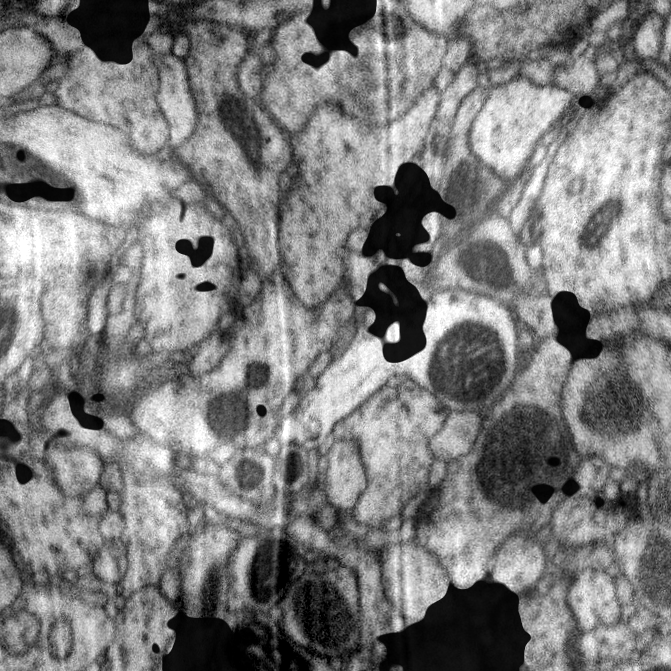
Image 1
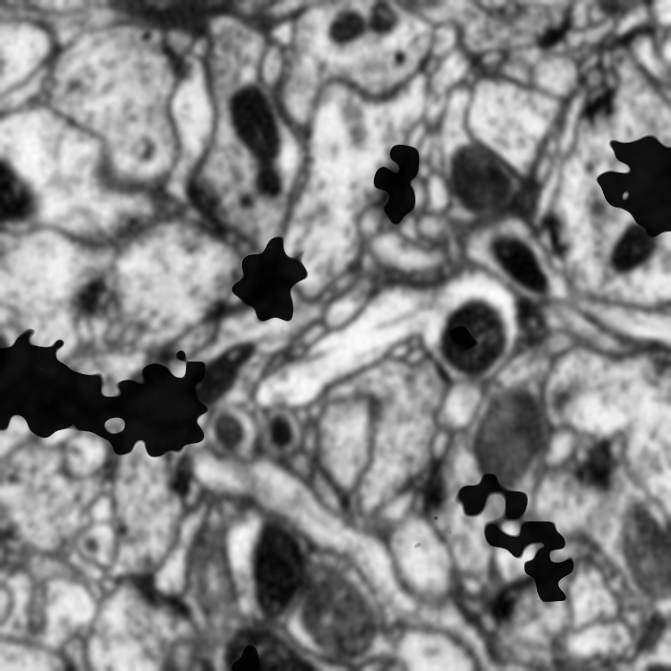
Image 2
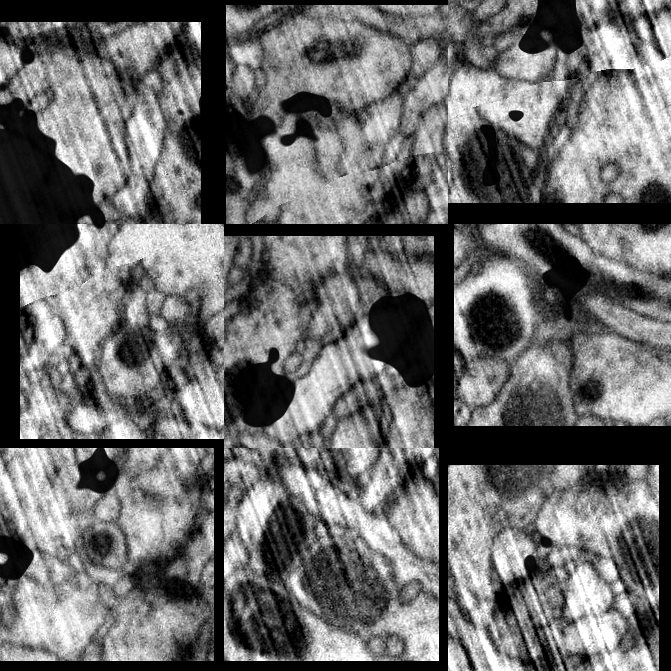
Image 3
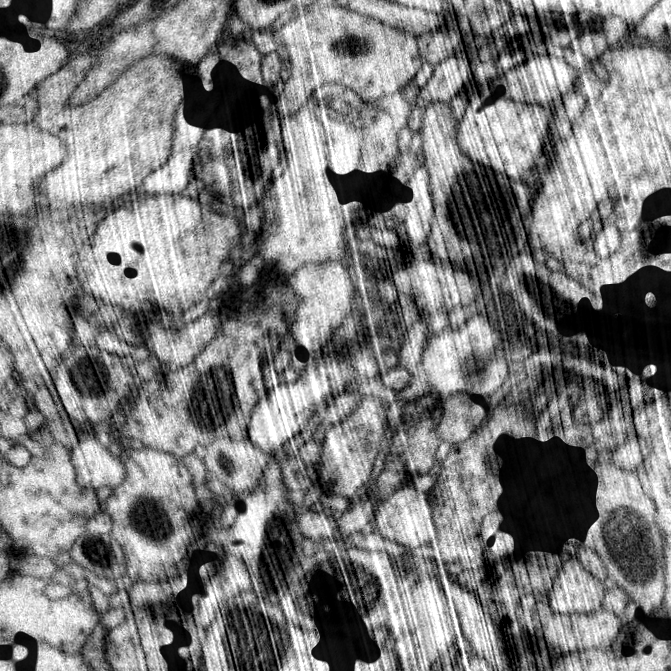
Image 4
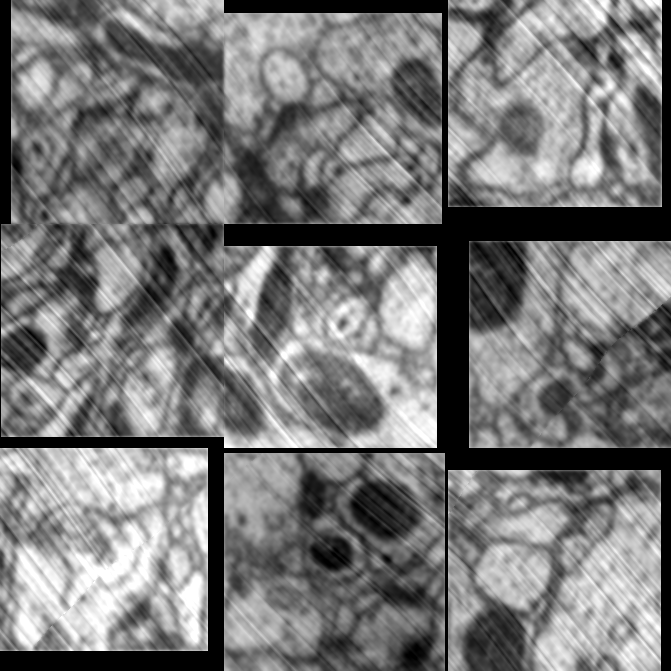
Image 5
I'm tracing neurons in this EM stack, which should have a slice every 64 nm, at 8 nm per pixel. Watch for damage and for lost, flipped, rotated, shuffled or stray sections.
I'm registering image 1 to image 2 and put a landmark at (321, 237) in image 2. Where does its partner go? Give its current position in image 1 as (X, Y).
(311, 245)

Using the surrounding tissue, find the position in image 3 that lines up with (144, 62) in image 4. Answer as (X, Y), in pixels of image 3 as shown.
(96, 74)

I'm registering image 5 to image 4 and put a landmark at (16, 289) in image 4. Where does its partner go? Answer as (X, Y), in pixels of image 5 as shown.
(499, 314)

